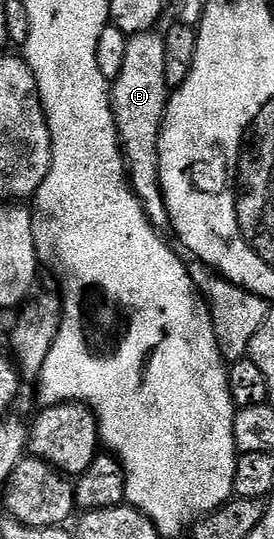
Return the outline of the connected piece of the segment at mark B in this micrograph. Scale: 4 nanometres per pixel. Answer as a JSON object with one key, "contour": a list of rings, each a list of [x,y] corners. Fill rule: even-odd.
{"contour":[[[163,34],[134,35],[127,43],[125,64],[111,86],[111,111],[115,113],[115,127],[119,129],[119,145],[127,160],[131,189],[143,203],[147,219],[156,228],[166,227],[169,222],[163,188],[159,185],[159,133],[163,131],[168,97]]]}

